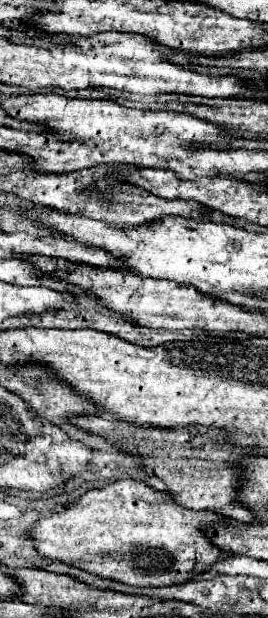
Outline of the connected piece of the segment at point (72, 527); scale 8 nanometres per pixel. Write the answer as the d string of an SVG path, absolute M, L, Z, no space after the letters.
M126 479L88 489L74 503L66 505L64 511L38 519L38 523L32 525L30 537L34 539L34 549L42 553L42 557L48 557L52 561L60 561L88 571L96 577L112 579L134 587L166 587L174 583L186 583L198 577L208 565L214 565L218 561L218 555L222 551L214 547L200 531L206 523L226 523L226 519L212 511L192 511L180 507L170 499L168 493L150 489L142 481Z

